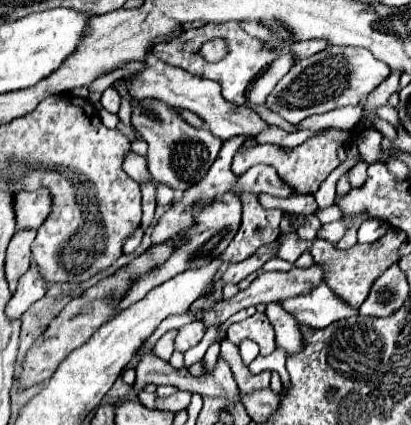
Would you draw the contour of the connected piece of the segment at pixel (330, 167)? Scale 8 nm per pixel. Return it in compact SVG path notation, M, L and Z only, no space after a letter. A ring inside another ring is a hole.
M331 128L327 130L327 134L323 136L317 136L317 138L311 138L307 140L305 144L293 148L291 152L283 152L279 146L273 146L273 144L251 144L251 146L241 146L233 158L233 174L235 176L241 176L245 174L251 166L255 164L269 164L277 170L277 174L281 176L281 180L297 194L315 194L319 184L328 177L330 172L336 169L339 164L339 158L337 157L337 150L339 146L343 146L352 142L356 134L356 129L353 130L339 130L339 128Z

